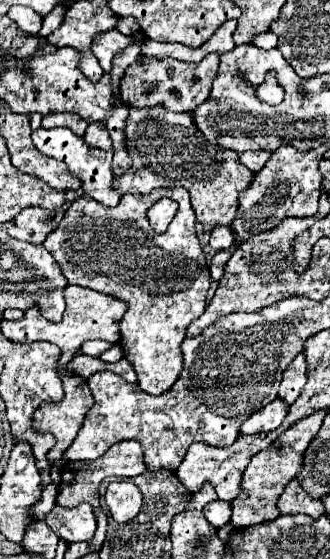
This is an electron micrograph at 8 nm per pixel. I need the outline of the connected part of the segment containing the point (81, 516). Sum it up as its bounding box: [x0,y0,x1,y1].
[46,505,96,541]

